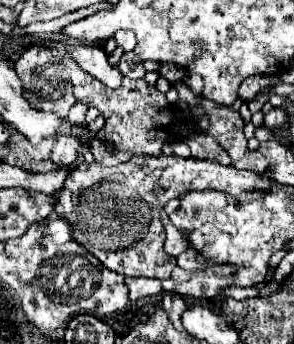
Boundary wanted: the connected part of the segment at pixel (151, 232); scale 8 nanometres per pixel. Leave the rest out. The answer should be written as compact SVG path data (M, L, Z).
M134 154L128 162L104 168L96 162L80 162L66 178L60 192L54 192L52 198L56 200L54 212L64 216L70 226L74 240L82 244L90 254L94 254L106 268L116 270L124 276L142 276L142 278L168 278L172 270L176 268L176 258L168 256L164 252L164 226L162 222L152 222L156 214L164 208L164 204L172 198L180 198L184 192L190 190L204 190L214 188L230 194L242 194L244 190L252 188L266 188L266 180L262 180L260 174L236 170L232 166L222 166L214 160L198 160L198 158L180 158L180 156L146 156L146 154Z

